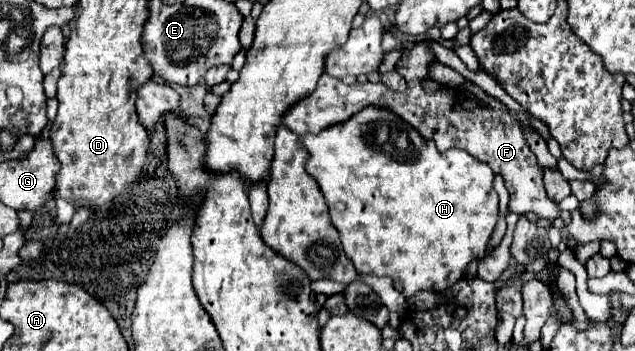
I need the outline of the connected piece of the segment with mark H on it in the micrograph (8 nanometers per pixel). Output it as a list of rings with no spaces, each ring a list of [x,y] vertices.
[[[367,105],[361,111],[357,111],[355,115],[351,115],[351,119],[331,125],[327,127],[327,131],[321,131],[317,135],[303,135],[301,137],[301,145],[305,147],[305,151],[309,153],[307,159],[307,173],[317,181],[319,189],[323,191],[325,203],[329,207],[329,217],[331,223],[335,225],[335,229],[339,231],[343,249],[347,253],[347,257],[351,259],[351,263],[355,265],[355,271],[361,275],[377,275],[377,277],[391,277],[395,283],[395,289],[401,291],[407,299],[411,295],[415,295],[421,289],[427,291],[443,291],[447,287],[451,287],[451,283],[455,283],[455,279],[461,279],[465,275],[465,267],[471,259],[479,257],[483,259],[489,251],[487,251],[487,241],[495,229],[497,223],[497,205],[499,205],[499,197],[493,189],[493,171],[487,163],[475,159],[473,155],[469,155],[463,149],[447,149],[447,151],[439,151],[435,147],[433,141],[423,139],[409,123],[405,123],[399,115],[395,115],[393,111],[389,111],[387,107],[379,107],[379,105]]]

